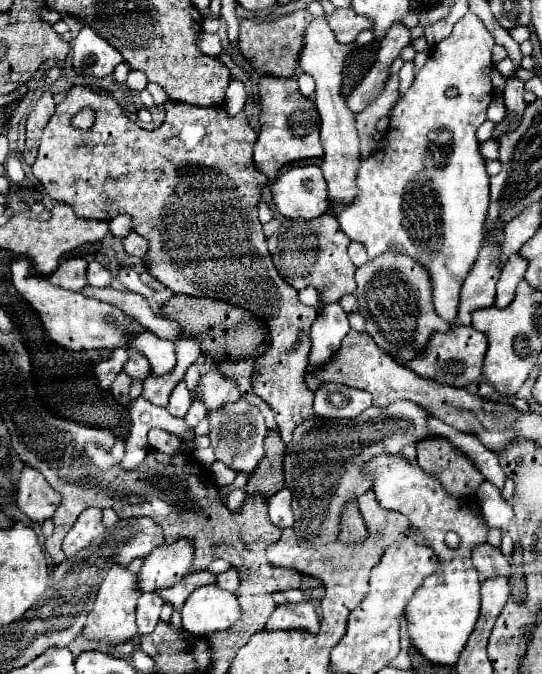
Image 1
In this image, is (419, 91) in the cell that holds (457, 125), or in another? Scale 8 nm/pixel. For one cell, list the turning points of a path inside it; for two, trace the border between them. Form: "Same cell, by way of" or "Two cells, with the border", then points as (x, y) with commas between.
Same cell, by way of (440, 101)

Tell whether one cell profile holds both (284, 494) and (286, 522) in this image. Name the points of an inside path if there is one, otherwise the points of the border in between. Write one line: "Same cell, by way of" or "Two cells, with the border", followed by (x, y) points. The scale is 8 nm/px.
Same cell, by way of (284, 508)

